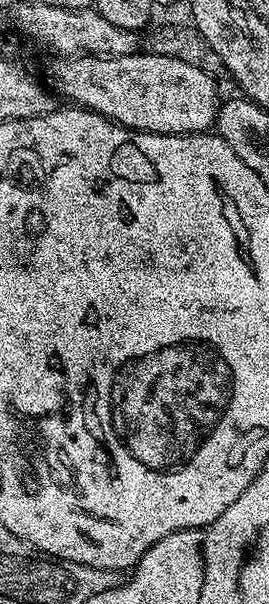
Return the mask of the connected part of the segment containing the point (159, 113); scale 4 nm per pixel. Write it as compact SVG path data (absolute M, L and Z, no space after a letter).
M136 51L131 56L70 56L56 61L53 68L52 87L66 96L70 105L88 108L106 116L115 124L132 128L134 132L164 132L166 134L192 134L209 132L217 123L217 91L219 85L212 80L199 66L179 62L179 58L163 58L159 54Z

